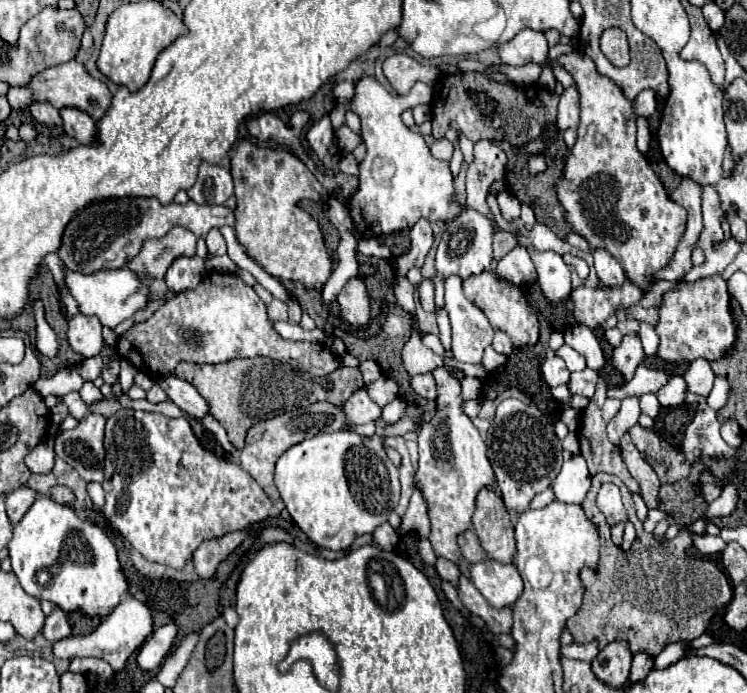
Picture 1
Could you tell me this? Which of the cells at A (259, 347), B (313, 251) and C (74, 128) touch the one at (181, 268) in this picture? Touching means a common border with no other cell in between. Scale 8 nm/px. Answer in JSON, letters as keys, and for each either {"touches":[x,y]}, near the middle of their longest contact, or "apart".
{"A":{"touches":[191,288]},"B":"apart","C":"apart"}

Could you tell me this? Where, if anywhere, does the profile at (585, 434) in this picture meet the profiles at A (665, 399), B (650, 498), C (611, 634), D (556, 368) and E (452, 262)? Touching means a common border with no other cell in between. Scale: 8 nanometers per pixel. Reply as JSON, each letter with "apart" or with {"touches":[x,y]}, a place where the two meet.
{"A":"apart","B":{"touches":[628,470]},"C":{"touches":[598,472]},"D":"apart","E":"apart"}

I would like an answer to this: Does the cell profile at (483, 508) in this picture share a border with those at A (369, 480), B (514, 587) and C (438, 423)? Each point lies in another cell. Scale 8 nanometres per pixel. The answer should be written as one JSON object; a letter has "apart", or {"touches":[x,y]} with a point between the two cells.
{"A":"apart","B":{"touches":[499,561]},"C":{"touches":[475,503]}}

